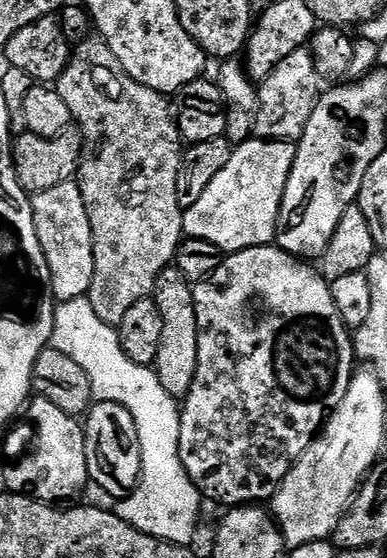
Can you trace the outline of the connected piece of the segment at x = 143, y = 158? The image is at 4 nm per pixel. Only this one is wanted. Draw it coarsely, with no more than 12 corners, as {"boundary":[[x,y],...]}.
{"boundary":[[99,34],[55,85],[81,138],[89,301],[114,326],[183,239],[183,141]]}

